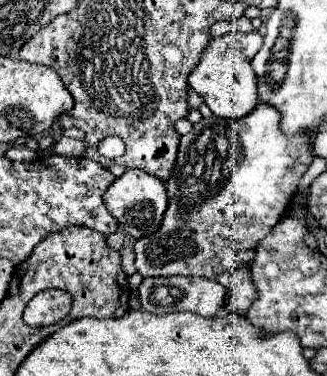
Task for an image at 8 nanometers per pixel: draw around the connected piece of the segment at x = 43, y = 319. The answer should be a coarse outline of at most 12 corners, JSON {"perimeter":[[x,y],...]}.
{"perimeter":[[49,289],[24,309],[24,323],[44,327],[72,309],[72,297]]}

